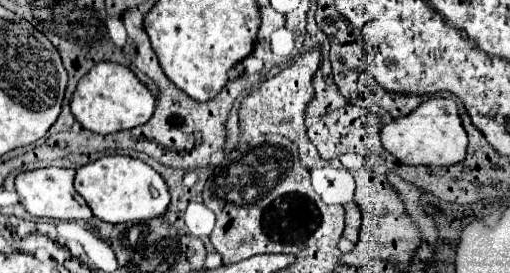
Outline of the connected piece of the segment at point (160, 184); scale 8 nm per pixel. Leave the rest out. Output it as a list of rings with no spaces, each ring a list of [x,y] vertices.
[[[127,155],[99,157],[97,161],[79,167],[75,173],[75,191],[87,201],[93,215],[107,223],[145,221],[159,217],[169,205],[169,189],[163,177],[141,159]]]

